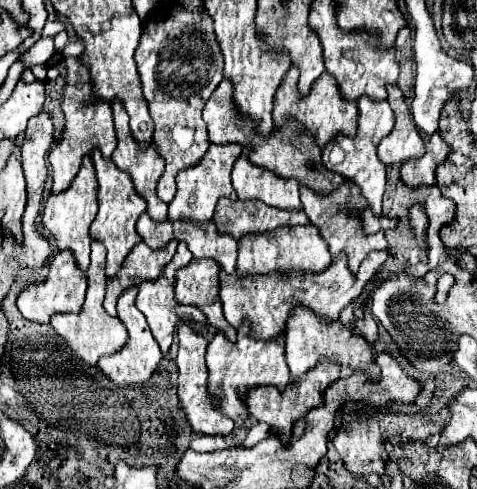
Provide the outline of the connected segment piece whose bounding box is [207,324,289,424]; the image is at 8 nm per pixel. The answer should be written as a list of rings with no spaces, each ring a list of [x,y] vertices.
[[[241,324],[241,330],[237,330],[237,342],[229,342],[223,332],[217,332],[207,346],[207,368],[209,368],[209,388],[213,394],[219,396],[221,410],[237,424],[241,424],[245,404],[239,400],[237,390],[249,390],[257,384],[271,384],[277,388],[285,388],[289,384],[289,366],[285,360],[285,336],[281,336],[281,340],[253,340],[249,336],[249,324]]]

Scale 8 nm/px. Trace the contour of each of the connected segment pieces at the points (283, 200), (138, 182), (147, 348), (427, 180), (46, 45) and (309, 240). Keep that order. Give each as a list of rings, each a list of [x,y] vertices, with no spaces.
[[[243,148],[243,156],[233,166],[233,188],[241,200],[261,200],[275,208],[301,208],[297,180],[281,180],[281,176],[253,166],[249,160],[249,148]]]
[[[113,100],[111,108],[113,108],[113,118],[115,118],[115,130],[117,130],[117,148],[111,154],[111,160],[117,164],[119,170],[131,174],[135,190],[147,200],[147,208],[149,208],[151,218],[161,222],[161,220],[167,218],[167,204],[157,198],[155,186],[157,186],[157,180],[161,178],[161,174],[165,170],[165,158],[159,156],[157,146],[153,142],[149,144],[149,148],[141,148],[141,144],[137,144],[137,140],[133,140],[133,134],[131,134],[131,128],[129,128],[129,116],[127,116],[125,106],[121,104],[121,100]]]
[[[137,286],[129,288],[129,292],[123,292],[121,300],[117,300],[117,316],[121,318],[121,322],[129,332],[125,348],[121,348],[121,352],[115,352],[113,356],[103,356],[99,360],[99,368],[105,372],[107,378],[111,378],[117,384],[139,384],[149,380],[163,358],[159,344],[153,340],[153,334],[149,332],[149,324],[145,324],[145,316],[141,316],[141,312],[135,308],[135,298],[137,298]]]
[[[425,152],[419,160],[409,160],[401,166],[401,180],[411,190],[419,186],[433,186],[435,184],[435,168],[443,164],[447,156],[441,156],[441,152]]]
[[[45,36],[45,38],[41,38],[37,44],[33,44],[33,46],[29,48],[29,52],[25,52],[25,54],[21,56],[21,62],[25,64],[25,68],[29,68],[29,66],[33,66],[33,64],[45,64],[45,62],[53,56],[53,52],[55,52],[53,38]]]
[[[313,224],[297,226],[297,228],[277,228],[277,232],[267,232],[261,236],[245,236],[239,244],[239,258],[237,258],[237,272],[243,274],[267,274],[273,270],[289,272],[289,270],[309,270],[321,272],[331,264],[329,246],[313,228]]]

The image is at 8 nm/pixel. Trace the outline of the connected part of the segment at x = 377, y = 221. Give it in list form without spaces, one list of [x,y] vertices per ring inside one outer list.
[[[365,208],[365,210],[361,212],[361,216],[363,216],[363,224],[365,224],[365,232],[367,232],[367,234],[379,232],[379,230],[383,228],[381,218],[379,218],[379,216],[375,216],[375,214],[371,214],[371,210],[369,210],[369,208]]]

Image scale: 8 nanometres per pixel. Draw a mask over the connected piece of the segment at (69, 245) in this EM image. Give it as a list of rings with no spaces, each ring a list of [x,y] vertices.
[[[91,154],[85,156],[79,174],[73,184],[59,194],[53,194],[43,210],[43,226],[53,234],[59,250],[73,250],[75,260],[81,270],[89,268],[89,226],[97,214],[97,180],[93,180],[93,162]]]

